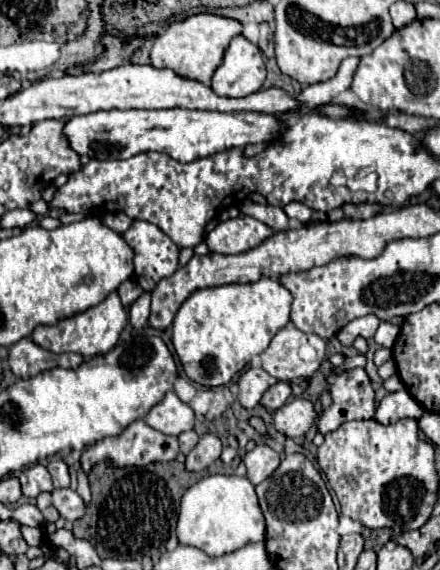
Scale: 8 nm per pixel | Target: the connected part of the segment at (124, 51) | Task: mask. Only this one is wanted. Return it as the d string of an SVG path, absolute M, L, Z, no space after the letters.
M105 37L105 39L103 39L103 45L105 45L105 53L101 55L101 59L99 59L95 65L89 65L89 67L85 67L85 69L73 67L73 69L69 69L67 73L73 73L73 75L79 75L79 73L83 73L83 71L99 73L99 71L105 71L105 69L113 69L113 67L125 65L125 63L129 61L129 55L141 45L141 39L133 37L133 39L129 39L127 43L121 43L117 37Z

